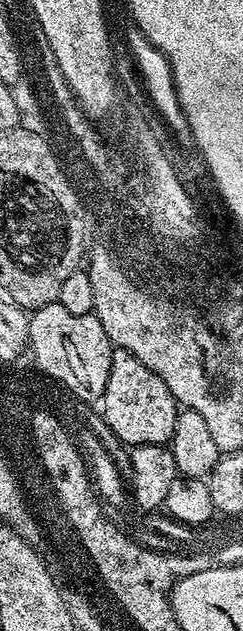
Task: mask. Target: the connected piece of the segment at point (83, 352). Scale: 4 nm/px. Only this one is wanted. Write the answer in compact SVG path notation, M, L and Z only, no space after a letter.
M57 301L38 307L30 316L27 337L35 366L44 376L58 383L78 402L79 399L83 403L102 400L105 381L109 381L113 348L105 329L101 329L101 321L94 313L69 313L69 309Z

